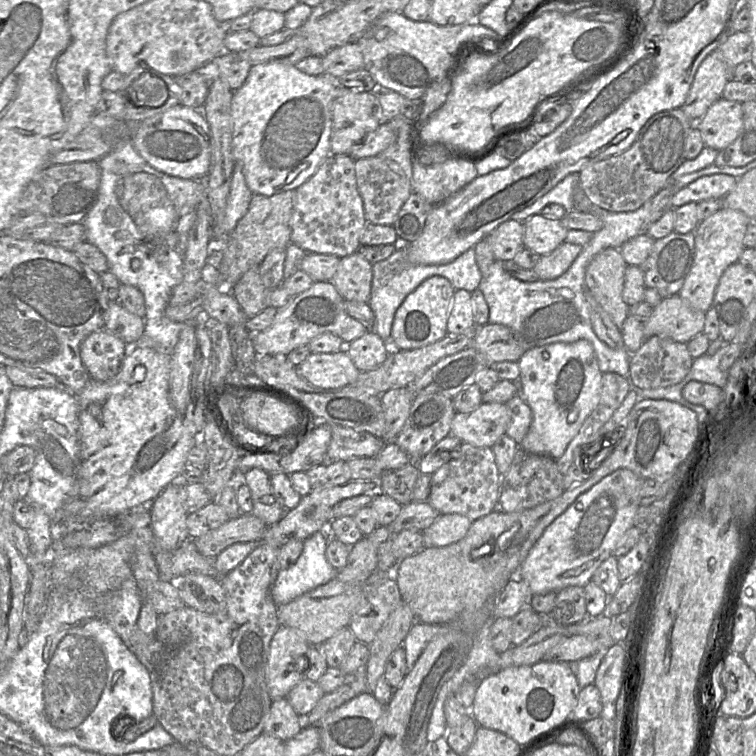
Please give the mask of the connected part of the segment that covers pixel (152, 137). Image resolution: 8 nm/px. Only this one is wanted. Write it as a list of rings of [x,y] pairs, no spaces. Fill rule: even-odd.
[[[177,105],[140,122],[128,121],[131,142],[140,156],[154,169],[183,179],[206,179],[211,164],[210,129],[201,109]]]

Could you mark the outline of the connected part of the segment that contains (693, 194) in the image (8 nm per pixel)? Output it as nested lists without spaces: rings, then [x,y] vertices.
[[[728,174],[702,176],[677,190],[671,197],[671,207],[689,202],[699,203],[709,199],[723,199],[736,185],[737,178]]]

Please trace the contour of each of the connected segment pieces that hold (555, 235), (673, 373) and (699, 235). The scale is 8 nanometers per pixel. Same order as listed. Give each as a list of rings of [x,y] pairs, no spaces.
[[[540,213],[527,218],[523,224],[523,245],[538,255],[546,255],[564,242],[568,229],[560,220],[543,217]]]
[[[652,336],[630,355],[628,379],[632,388],[655,389],[672,386],[681,382],[691,369],[693,358],[687,344],[672,339]]]
[[[730,208],[718,211],[702,220],[694,231],[693,262],[678,295],[692,308],[704,313],[712,306],[719,280],[728,266],[738,262],[745,248],[744,236],[751,220],[743,212]]]

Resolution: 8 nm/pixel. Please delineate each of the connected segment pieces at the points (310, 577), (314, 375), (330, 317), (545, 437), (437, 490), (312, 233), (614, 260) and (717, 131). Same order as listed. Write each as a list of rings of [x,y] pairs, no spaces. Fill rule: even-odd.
[[[326,528],[305,539],[295,564],[279,570],[271,587],[271,597],[277,607],[337,577],[339,570],[330,565],[325,554],[329,535]]]
[[[344,350],[336,353],[311,352],[295,367],[311,385],[325,389],[353,385],[360,374]]]
[[[313,281],[307,290],[289,297],[266,329],[250,333],[255,352],[257,355],[286,356],[293,349],[306,346],[312,339],[327,332],[340,337],[348,345],[368,329],[346,312],[344,302],[331,282]]]
[[[557,342],[525,351],[518,360],[521,396],[532,411],[532,422],[520,448],[553,459],[561,457],[600,400],[602,372],[590,342]]]
[[[461,443],[450,453],[450,460],[431,475],[427,502],[440,514],[458,513],[474,521],[498,508],[501,480],[492,448]]]
[[[330,153],[314,175],[295,189],[290,241],[305,253],[332,254],[341,259],[358,250],[366,220],[354,162],[348,154]]]
[[[608,247],[591,259],[585,272],[586,290],[619,329],[629,315],[629,306],[622,298],[627,266],[620,250]]]
[[[719,98],[695,123],[706,147],[720,151],[739,136],[743,127],[742,104]]]

